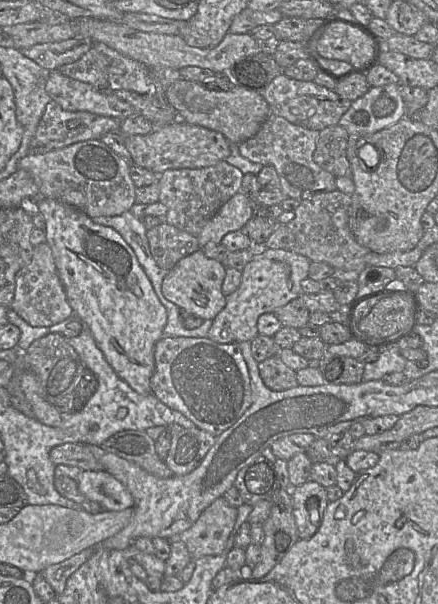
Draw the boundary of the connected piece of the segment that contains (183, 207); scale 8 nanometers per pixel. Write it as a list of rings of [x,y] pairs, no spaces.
[[[226,160],[204,168],[168,169],[159,175],[159,201],[167,207],[164,221],[198,236],[221,206],[240,191],[243,173]]]

